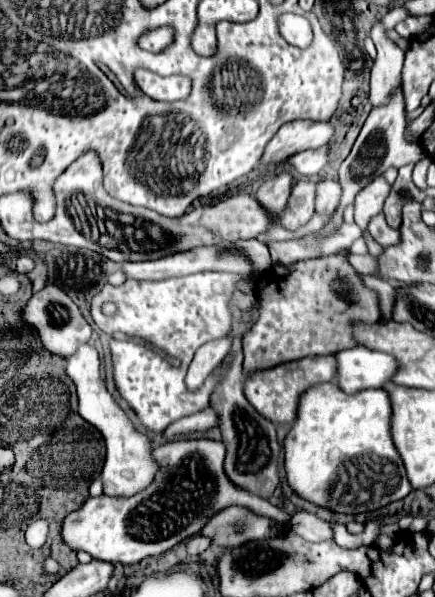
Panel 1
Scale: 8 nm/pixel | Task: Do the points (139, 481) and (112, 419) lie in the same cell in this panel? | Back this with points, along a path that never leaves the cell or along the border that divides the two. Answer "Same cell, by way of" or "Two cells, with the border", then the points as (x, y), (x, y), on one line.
Same cell, by way of (144, 466)

